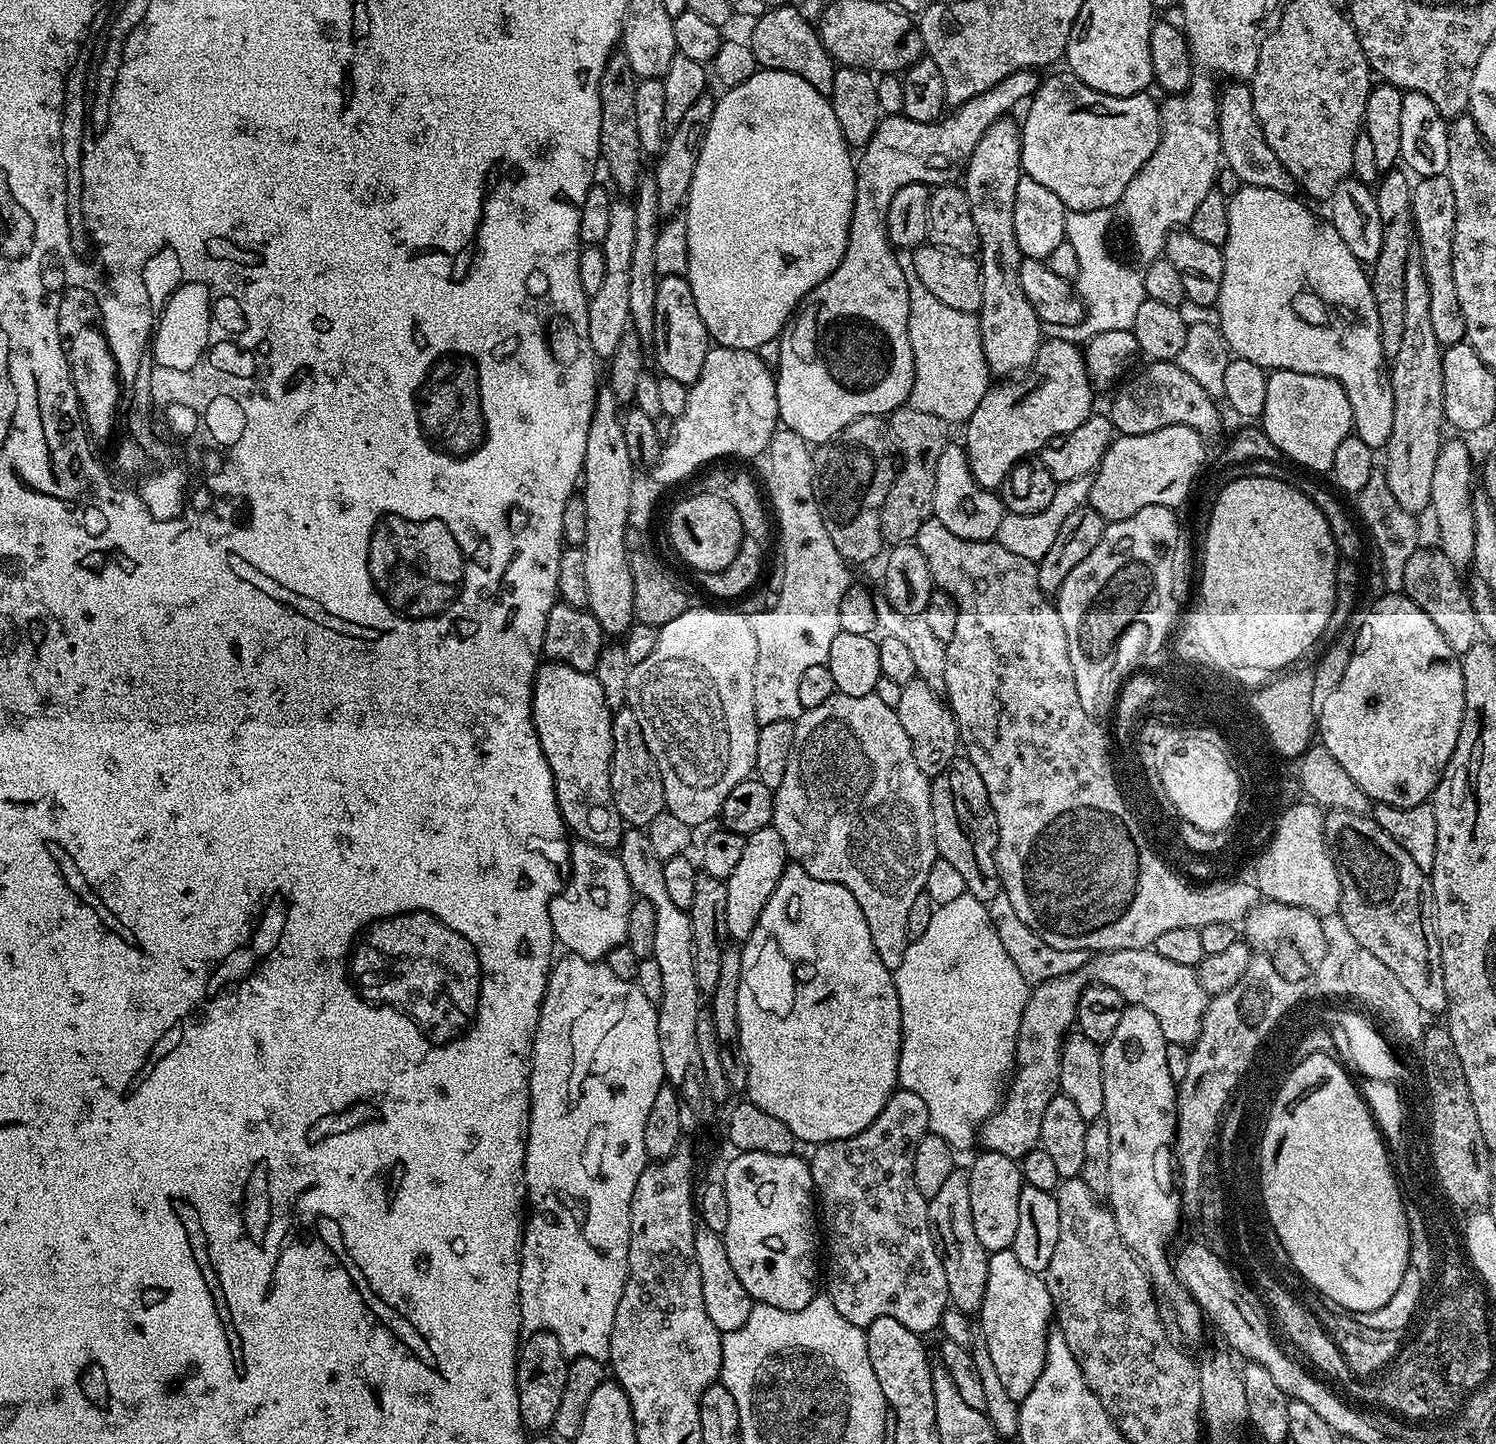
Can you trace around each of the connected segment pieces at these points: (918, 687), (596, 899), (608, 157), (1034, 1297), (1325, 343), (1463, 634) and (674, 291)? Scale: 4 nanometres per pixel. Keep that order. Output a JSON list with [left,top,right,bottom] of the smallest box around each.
[[896,678,960,778],[550,840,634,962],[599,52,644,194],[978,1250,1054,1402],[1214,184,1394,450],[1402,546,1480,654],[654,276,710,386]]

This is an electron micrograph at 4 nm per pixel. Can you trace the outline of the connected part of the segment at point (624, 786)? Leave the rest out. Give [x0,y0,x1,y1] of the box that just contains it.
[610,707,665,828]

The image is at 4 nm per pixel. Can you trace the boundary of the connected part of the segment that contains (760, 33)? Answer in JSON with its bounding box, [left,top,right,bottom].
[750,6,837,97]

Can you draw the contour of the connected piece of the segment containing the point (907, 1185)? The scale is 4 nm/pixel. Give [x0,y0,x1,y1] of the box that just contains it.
[810,1087,950,1334]

